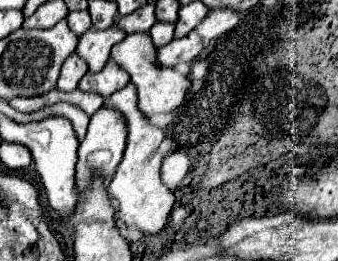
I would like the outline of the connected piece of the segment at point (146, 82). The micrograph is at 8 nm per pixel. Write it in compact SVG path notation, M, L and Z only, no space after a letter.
M149 32L127 34L125 40L115 44L111 58L131 74L131 82L135 82L137 94L139 94L139 108L141 108L141 112L145 112L145 116L173 112L183 104L187 90L191 88L191 80L189 80L189 76L177 72L175 68L165 68L157 62L157 48L155 48Z

